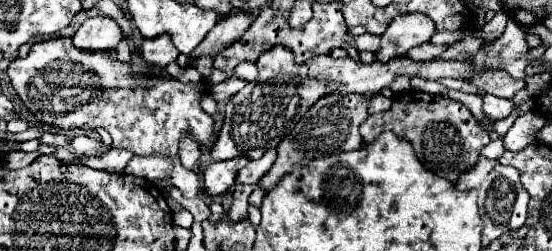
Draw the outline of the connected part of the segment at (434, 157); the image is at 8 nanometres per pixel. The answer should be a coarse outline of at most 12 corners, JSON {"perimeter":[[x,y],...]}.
{"perimeter":[[394,97],[360,125],[368,143],[394,131],[436,175],[456,181],[490,143],[454,99]]}

